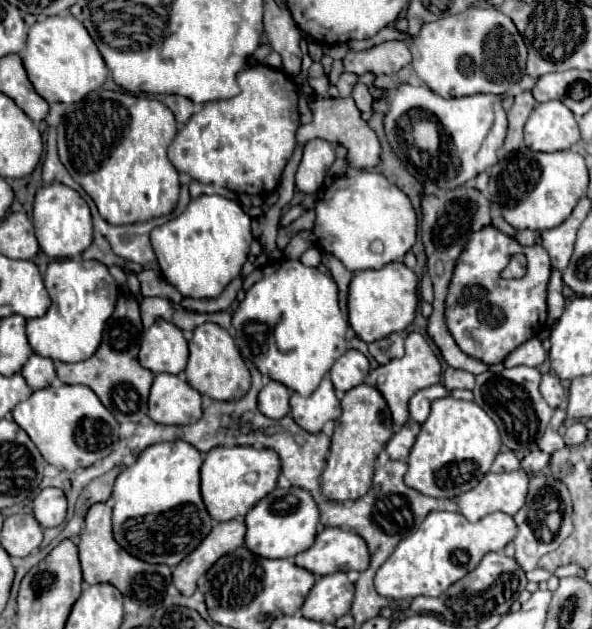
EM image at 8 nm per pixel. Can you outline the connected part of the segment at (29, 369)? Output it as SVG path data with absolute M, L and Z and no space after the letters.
M31 355L29 361L23 365L21 369L21 375L25 377L27 385L31 389L45 389L51 385L51 381L57 377L55 375L55 367L53 367L53 361L47 359L47 357L41 357L41 355Z

